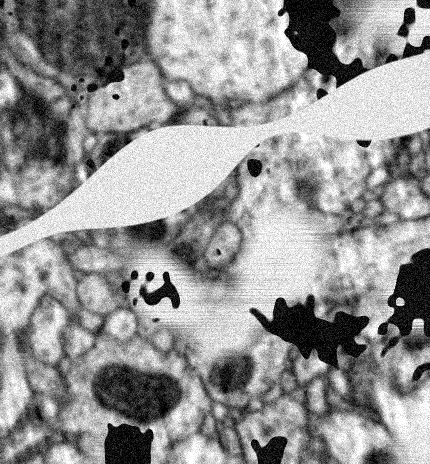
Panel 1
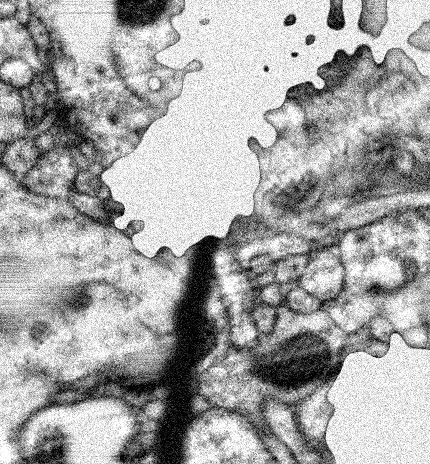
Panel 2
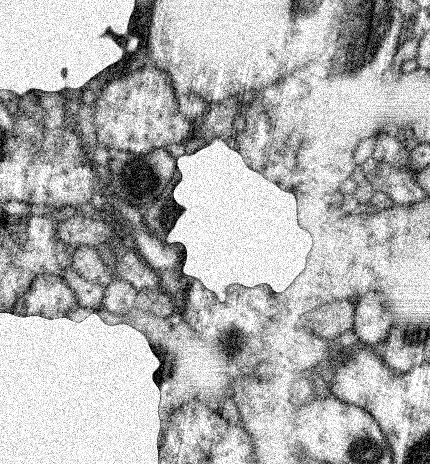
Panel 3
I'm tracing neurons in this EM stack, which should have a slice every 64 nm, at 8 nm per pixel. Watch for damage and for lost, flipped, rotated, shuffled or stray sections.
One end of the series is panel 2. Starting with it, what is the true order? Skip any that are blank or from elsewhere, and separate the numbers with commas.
2, 1, 3

